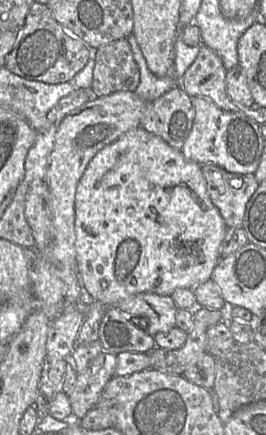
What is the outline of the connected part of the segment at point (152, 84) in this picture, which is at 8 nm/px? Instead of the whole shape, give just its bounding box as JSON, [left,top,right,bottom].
[126,33,180,103]

